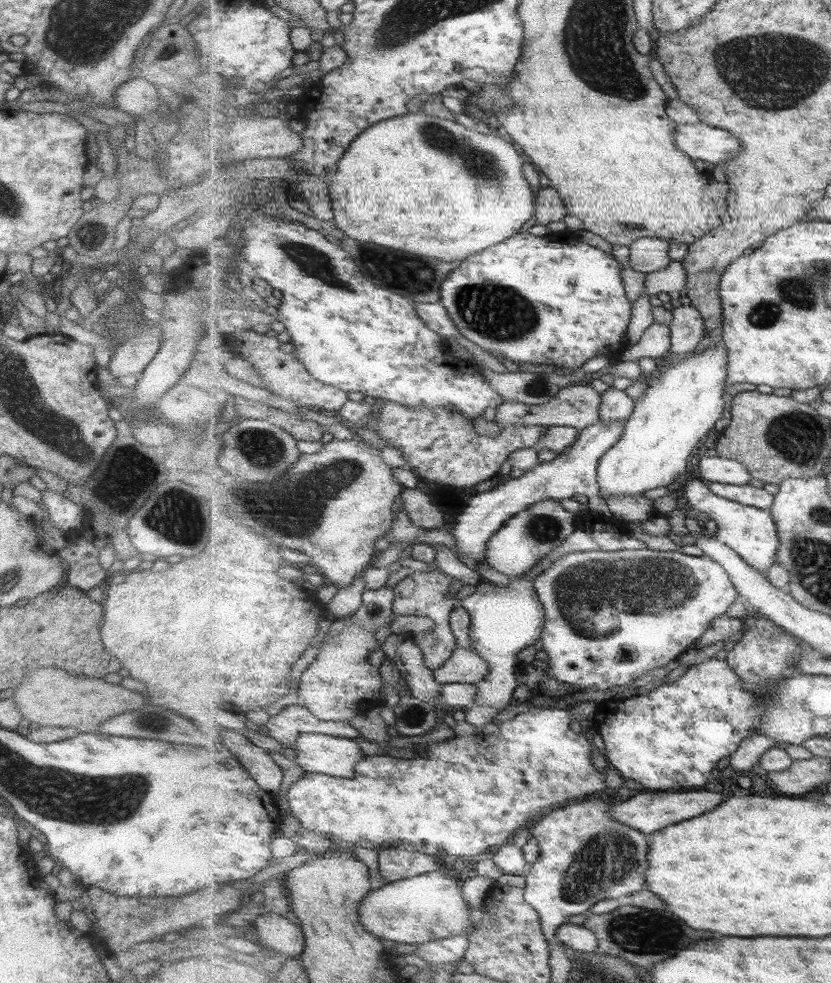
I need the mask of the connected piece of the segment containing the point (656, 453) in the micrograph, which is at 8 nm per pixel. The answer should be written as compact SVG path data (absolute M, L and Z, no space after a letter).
M722 343L701 354L690 354L690 357L681 359L675 365L662 365L655 381L648 385L645 396L636 401L635 410L625 424L625 437L607 451L599 463L597 479L601 497L607 500L612 496L639 496L647 490L663 488L681 480L681 475L685 474L689 466L693 450L698 448L697 444L703 436L707 438L714 430L715 422L719 421L725 410L723 389L727 387L727 362L727 349Z

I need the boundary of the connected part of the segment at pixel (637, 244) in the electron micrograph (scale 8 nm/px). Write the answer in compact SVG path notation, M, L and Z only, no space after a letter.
M655 237L635 239L630 246L630 265L642 273L657 272L667 268L671 264L669 244L670 242Z

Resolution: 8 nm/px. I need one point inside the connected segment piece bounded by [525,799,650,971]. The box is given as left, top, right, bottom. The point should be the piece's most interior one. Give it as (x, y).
(587, 856)

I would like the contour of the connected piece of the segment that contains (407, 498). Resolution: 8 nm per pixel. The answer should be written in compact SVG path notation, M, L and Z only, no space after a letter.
M405 488L402 492L404 510L412 524L426 529L439 528L445 524L445 518L439 511L439 507L429 500L427 494L414 488Z

